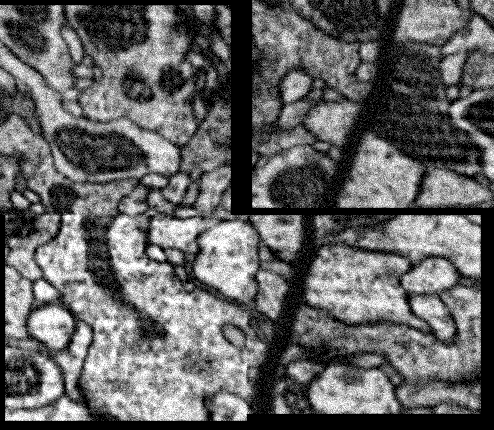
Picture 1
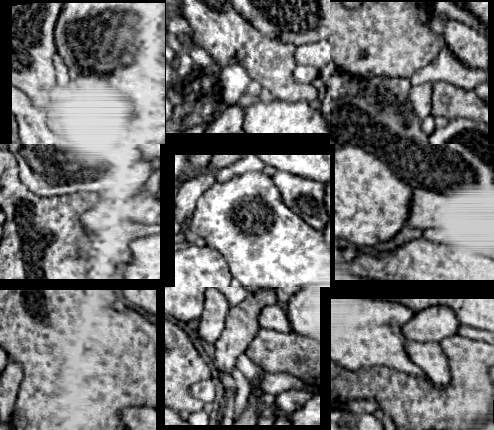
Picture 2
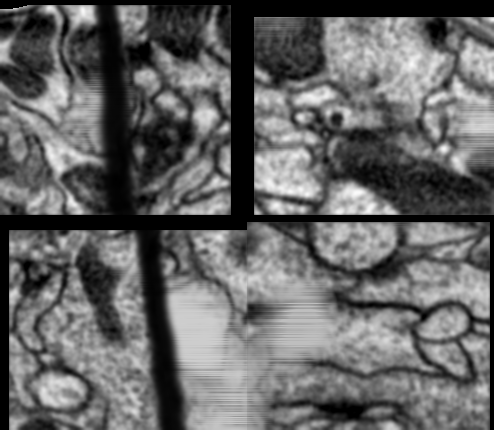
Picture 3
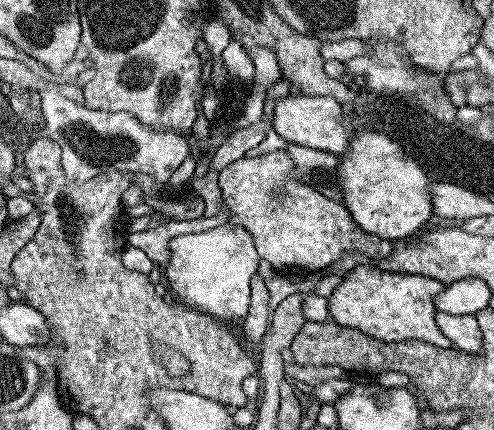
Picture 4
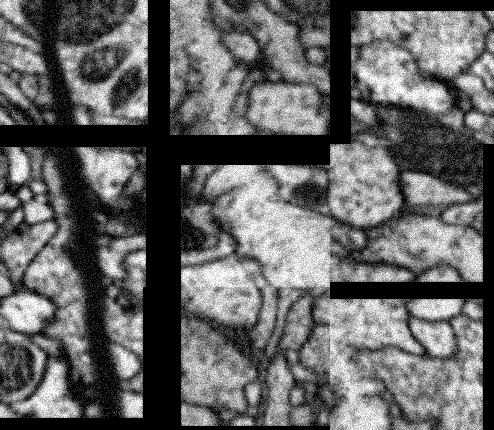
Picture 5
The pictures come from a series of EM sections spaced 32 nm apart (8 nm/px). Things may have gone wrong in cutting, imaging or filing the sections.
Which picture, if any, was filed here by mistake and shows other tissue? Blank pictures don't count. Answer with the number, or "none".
none

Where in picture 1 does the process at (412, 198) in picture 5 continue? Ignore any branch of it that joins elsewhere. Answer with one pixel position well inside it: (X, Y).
(440, 187)

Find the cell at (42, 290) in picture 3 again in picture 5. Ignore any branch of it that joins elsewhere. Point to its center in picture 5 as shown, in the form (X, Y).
(20, 247)

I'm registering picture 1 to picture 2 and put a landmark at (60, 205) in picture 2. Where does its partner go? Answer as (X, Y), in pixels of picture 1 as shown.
(97, 193)

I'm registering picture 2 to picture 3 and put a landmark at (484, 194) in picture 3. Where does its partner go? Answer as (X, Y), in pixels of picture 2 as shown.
(476, 169)

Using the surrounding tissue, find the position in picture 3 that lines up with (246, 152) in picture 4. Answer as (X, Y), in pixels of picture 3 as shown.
(188, 195)

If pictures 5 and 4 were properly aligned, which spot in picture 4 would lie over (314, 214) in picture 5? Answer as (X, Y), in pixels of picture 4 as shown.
(318, 197)

